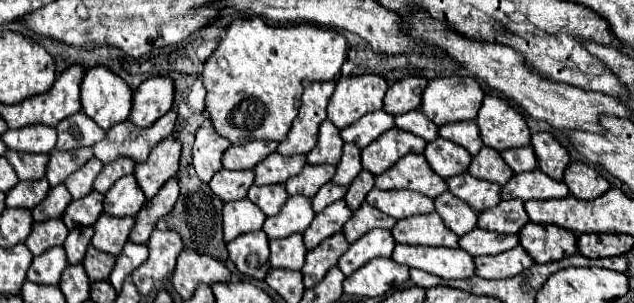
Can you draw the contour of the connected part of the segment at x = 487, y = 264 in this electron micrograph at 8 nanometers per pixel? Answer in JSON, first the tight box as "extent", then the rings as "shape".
{"extent":[474,245,534,279],"shape":[[[518,245],[506,253],[500,253],[500,255],[476,257],[474,261],[476,261],[476,275],[480,275],[484,279],[514,277],[534,263],[534,259],[526,253],[526,249],[522,245]]]}

